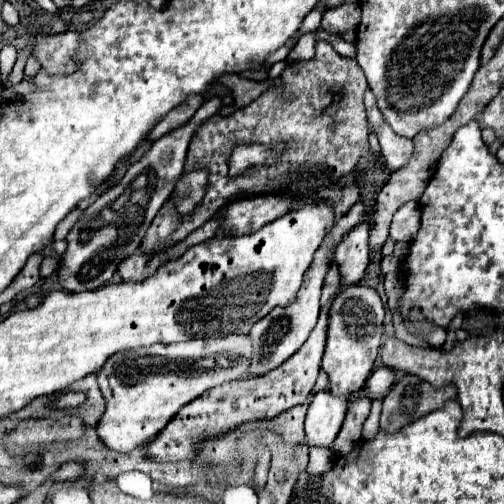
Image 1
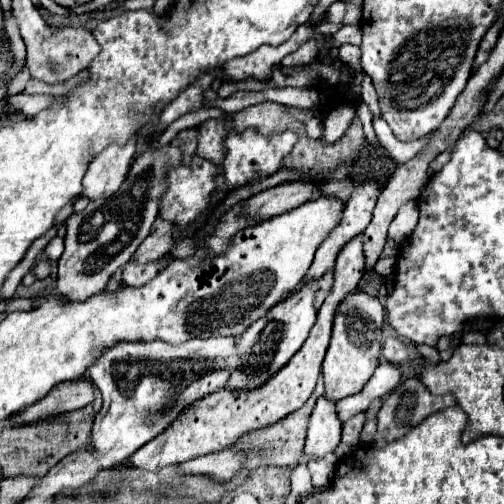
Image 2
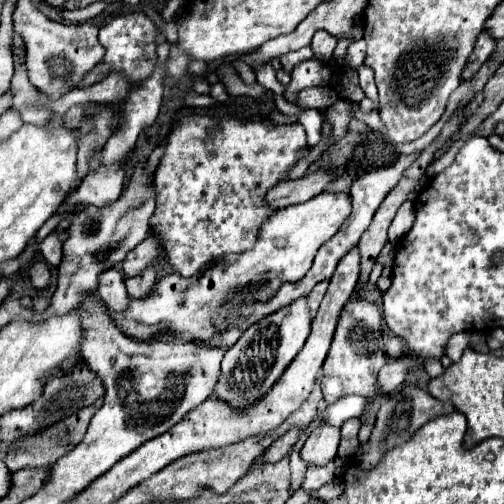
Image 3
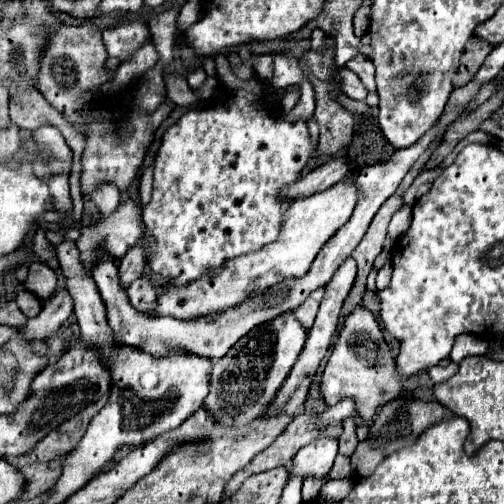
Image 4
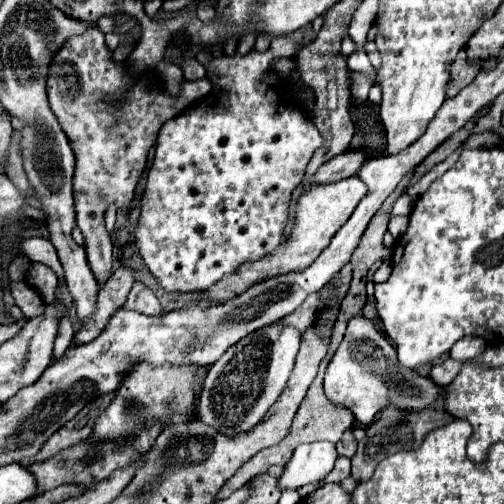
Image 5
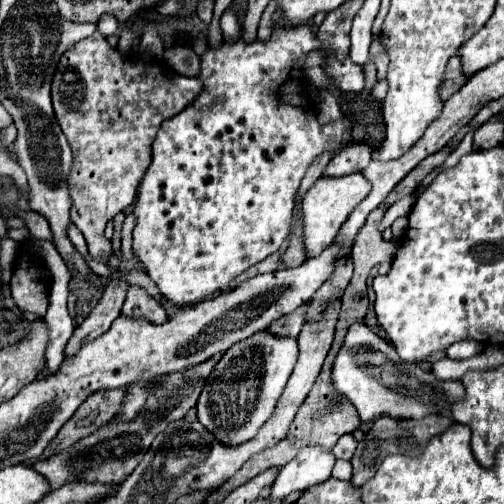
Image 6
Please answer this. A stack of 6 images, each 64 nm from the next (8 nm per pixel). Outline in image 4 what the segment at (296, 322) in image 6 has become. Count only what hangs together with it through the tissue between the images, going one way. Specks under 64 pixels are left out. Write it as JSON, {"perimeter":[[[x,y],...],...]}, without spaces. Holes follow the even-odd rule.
{"perimeter":[[[324,286],[318,288],[318,290],[314,290],[306,298],[306,302],[296,310],[296,318],[306,326],[306,330],[310,330],[312,324],[314,324],[314,318],[316,318],[316,312],[318,312],[318,306],[320,306],[322,296],[324,296]]]}

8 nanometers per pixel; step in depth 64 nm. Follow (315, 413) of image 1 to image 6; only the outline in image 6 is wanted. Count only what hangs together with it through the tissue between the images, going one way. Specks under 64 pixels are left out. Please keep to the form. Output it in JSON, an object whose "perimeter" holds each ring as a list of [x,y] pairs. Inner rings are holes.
{"perimeter":[[[304,446],[296,458],[292,458],[286,466],[282,466],[276,482],[272,484],[270,498],[282,500],[292,492],[308,490],[316,484],[322,484],[330,478],[336,458],[328,448]]]}

